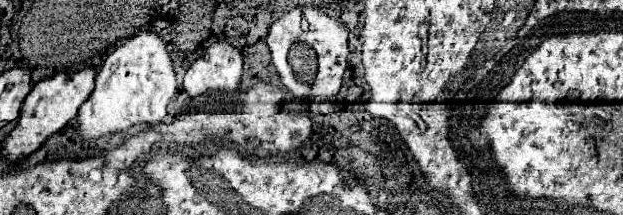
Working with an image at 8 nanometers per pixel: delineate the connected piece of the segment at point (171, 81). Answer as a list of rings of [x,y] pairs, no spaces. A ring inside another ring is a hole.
[[[143,31],[105,59],[95,75],[93,93],[79,107],[73,133],[79,141],[93,141],[135,125],[157,125],[167,115],[167,105],[175,91],[177,79],[165,43],[157,33]]]

